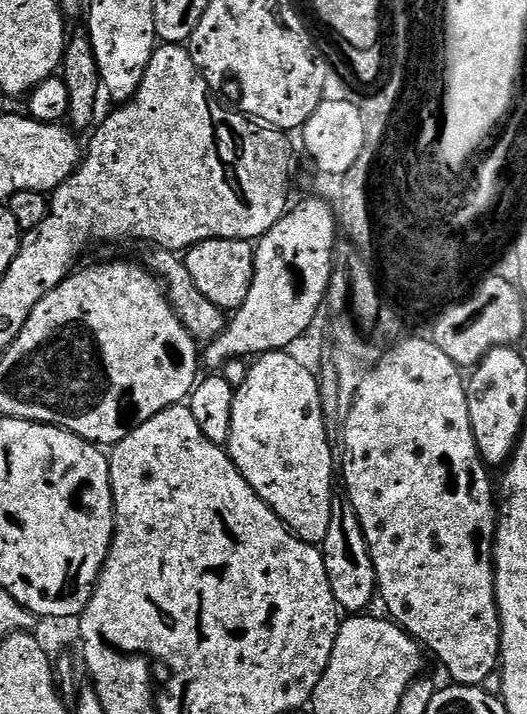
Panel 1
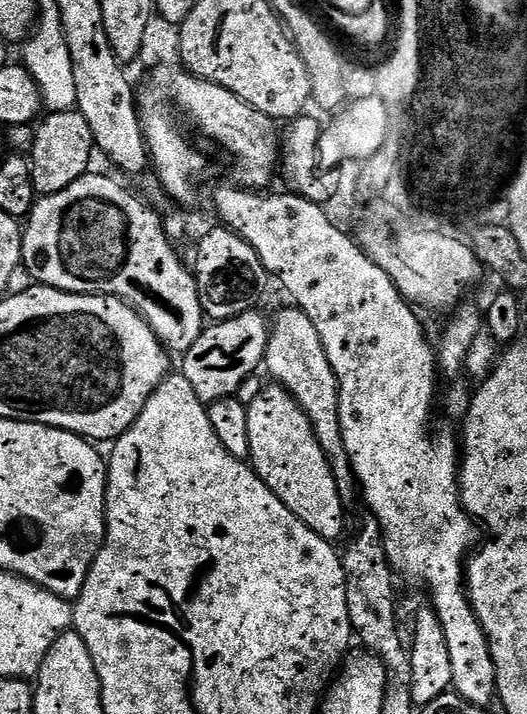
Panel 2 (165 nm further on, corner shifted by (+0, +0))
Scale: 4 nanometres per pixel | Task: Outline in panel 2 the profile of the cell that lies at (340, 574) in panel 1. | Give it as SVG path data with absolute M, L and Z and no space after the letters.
M288 306L288 309L279 312L278 316L273 318L270 331L268 333L268 349L264 355L264 364L268 372L272 375L271 379L284 388L296 399L300 409L308 416L308 421L312 423L312 429L316 435L316 440L322 446L322 450L328 455L328 462L335 469L336 485L338 494L346 506L352 506L355 500L358 500L358 485L356 476L349 467L348 455L344 449L342 440L342 426L340 425L340 387L338 378L326 358L326 350L322 346L322 338L315 329L314 324L307 318L306 314L294 306Z

